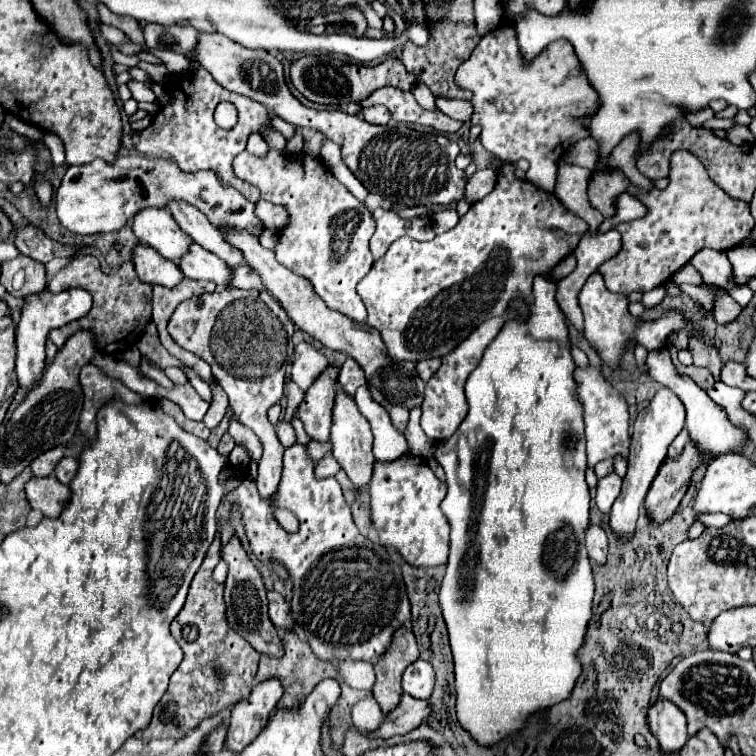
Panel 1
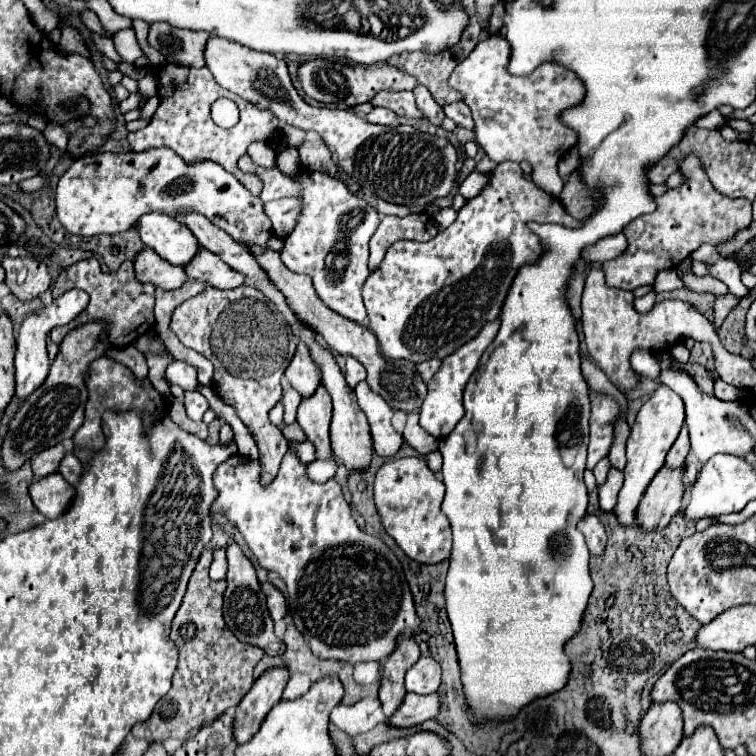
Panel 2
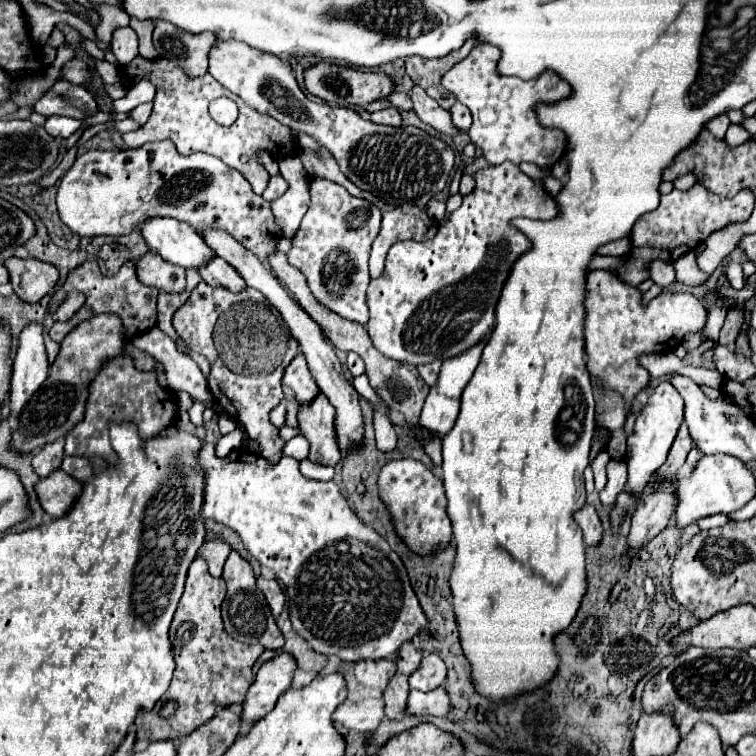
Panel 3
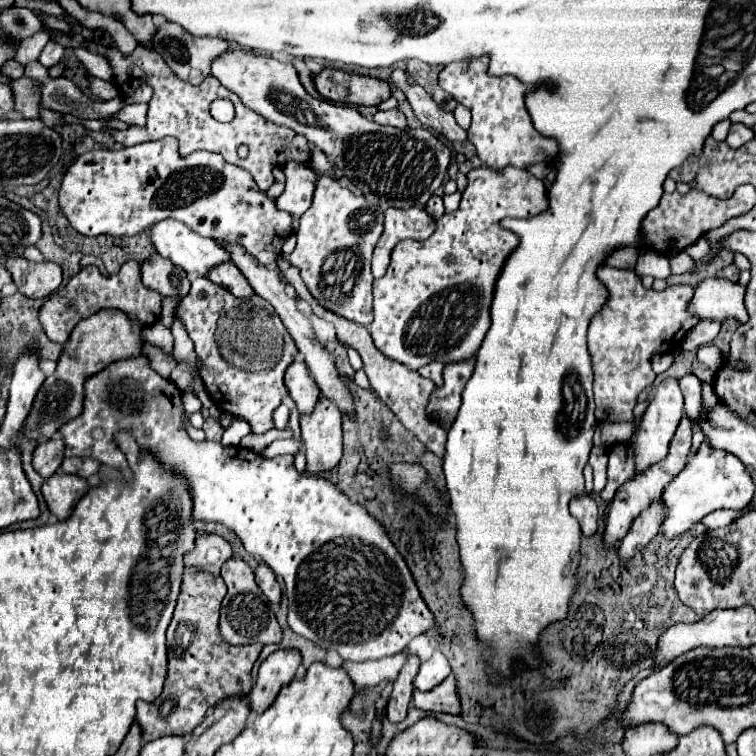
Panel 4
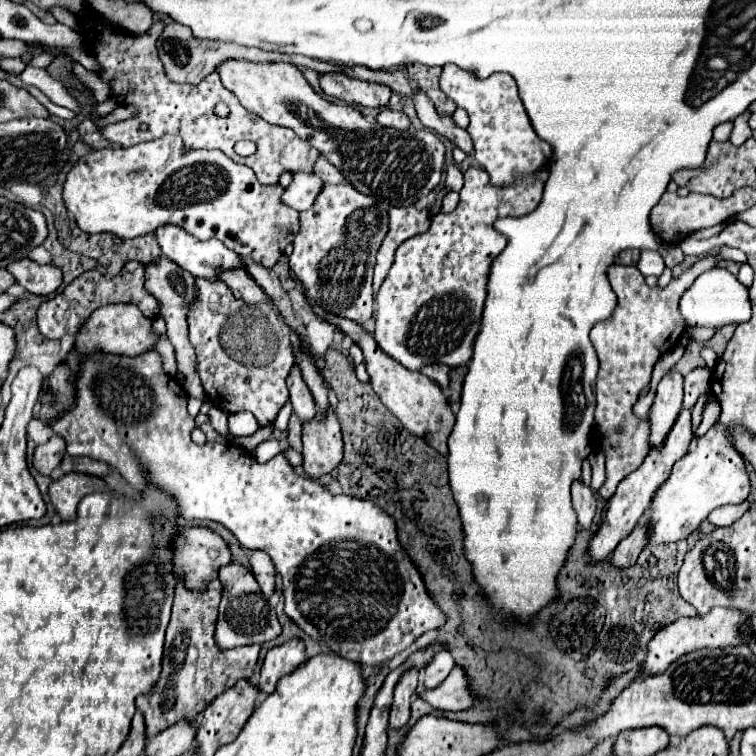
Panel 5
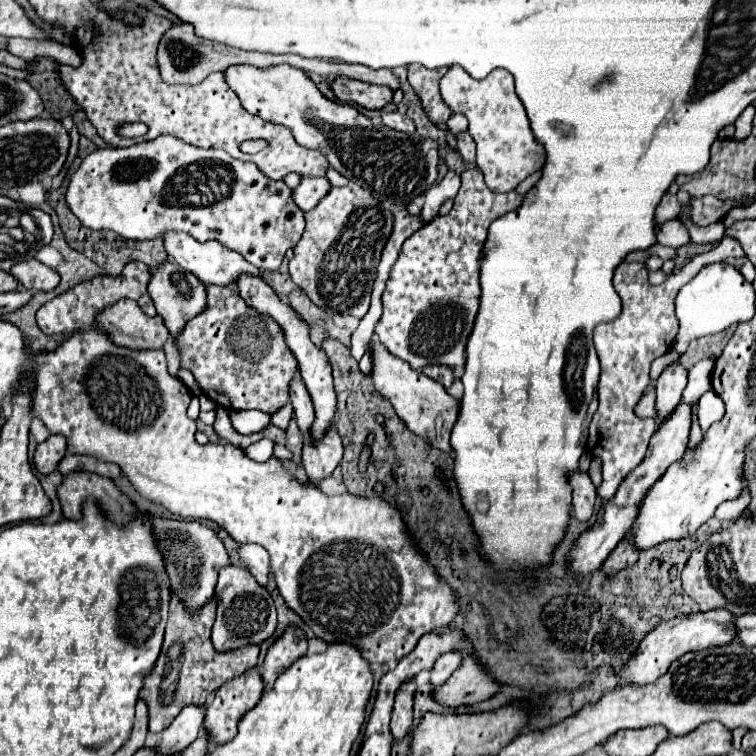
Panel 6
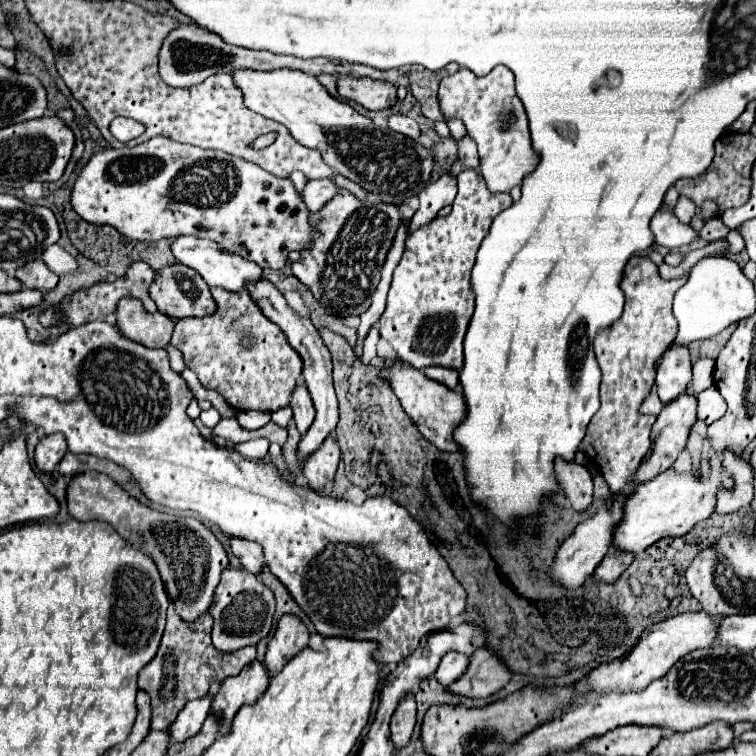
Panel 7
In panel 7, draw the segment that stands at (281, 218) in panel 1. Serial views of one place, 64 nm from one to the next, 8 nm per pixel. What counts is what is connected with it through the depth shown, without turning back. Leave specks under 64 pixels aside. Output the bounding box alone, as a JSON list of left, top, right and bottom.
[300,180,338,212]

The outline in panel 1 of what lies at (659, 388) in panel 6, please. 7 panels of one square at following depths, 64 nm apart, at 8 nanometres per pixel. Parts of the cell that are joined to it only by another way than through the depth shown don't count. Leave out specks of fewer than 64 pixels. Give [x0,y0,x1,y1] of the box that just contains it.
[610,388,686,540]

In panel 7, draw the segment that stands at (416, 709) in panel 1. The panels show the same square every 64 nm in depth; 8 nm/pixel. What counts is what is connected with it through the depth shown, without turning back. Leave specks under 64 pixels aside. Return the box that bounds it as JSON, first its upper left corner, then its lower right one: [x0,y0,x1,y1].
[444,648,512,698]

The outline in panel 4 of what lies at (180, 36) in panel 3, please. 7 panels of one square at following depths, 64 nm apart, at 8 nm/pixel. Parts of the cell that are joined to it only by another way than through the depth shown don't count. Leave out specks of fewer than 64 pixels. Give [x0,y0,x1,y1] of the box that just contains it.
[154,22,230,84]

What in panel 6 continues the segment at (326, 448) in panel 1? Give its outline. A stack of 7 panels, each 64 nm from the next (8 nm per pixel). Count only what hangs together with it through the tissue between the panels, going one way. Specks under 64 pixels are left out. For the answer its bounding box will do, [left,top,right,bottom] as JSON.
[244,438,274,462]

